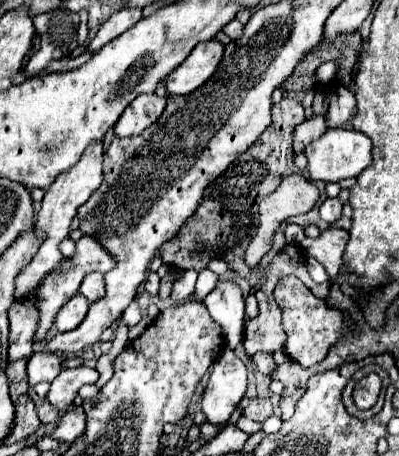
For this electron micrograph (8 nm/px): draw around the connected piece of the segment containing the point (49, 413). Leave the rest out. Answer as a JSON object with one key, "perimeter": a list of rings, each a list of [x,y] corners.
{"perimeter":[[[29,388],[29,398],[35,402],[35,410],[37,410],[37,414],[39,414],[39,420],[43,422],[43,424],[51,424],[51,422],[57,422],[57,418],[59,418],[59,412],[47,402],[47,400],[41,400],[37,394],[35,394],[35,390],[33,388]]]}

